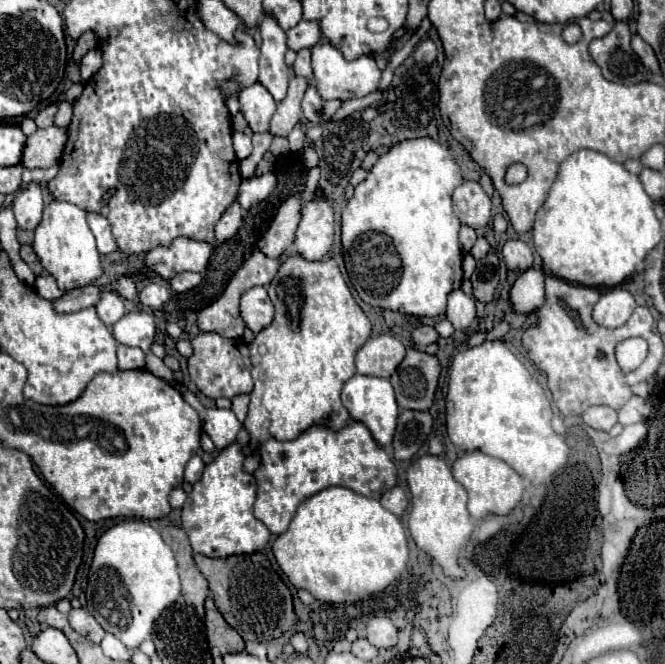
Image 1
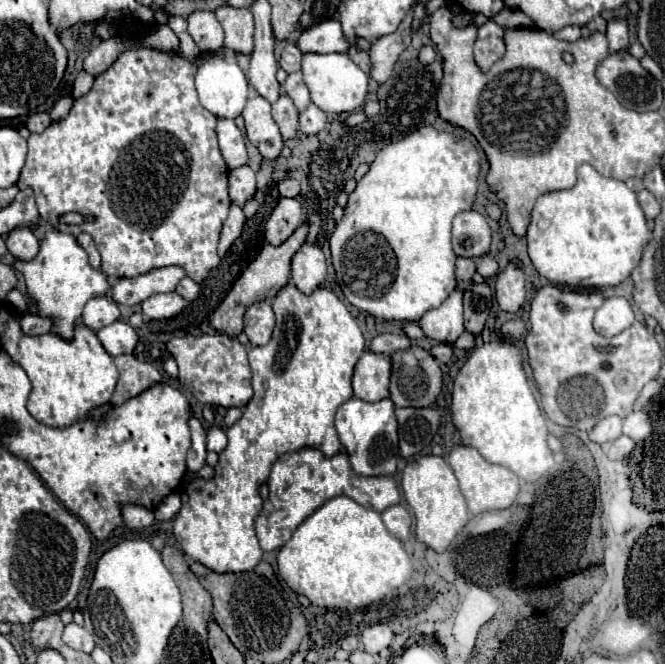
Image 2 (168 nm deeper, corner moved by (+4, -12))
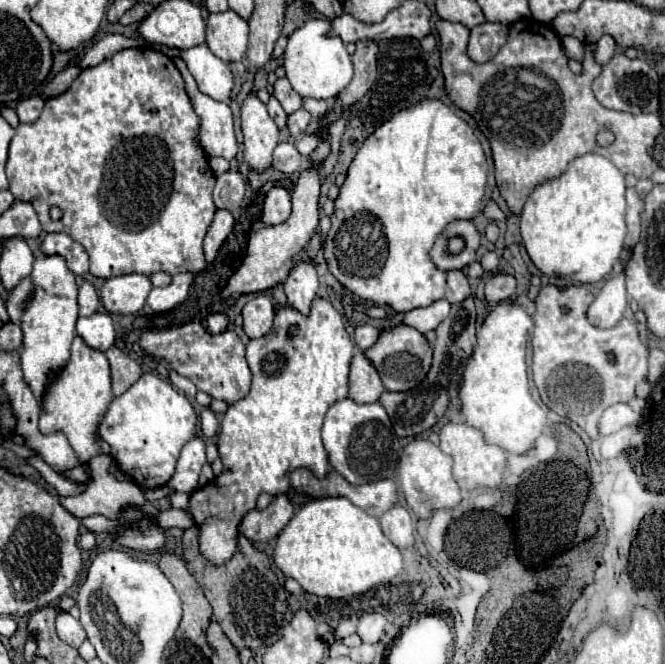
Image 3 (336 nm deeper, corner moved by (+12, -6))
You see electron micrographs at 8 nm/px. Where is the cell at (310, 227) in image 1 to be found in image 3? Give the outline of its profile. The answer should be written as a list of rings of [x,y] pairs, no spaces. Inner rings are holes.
[[[298,260],[284,282],[284,292],[288,296],[290,306],[300,310],[302,314],[308,314],[310,302],[318,294],[318,274],[314,264]]]

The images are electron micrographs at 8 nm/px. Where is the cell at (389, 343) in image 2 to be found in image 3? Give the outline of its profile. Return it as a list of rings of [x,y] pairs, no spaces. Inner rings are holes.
[[[362,324],[362,326],[356,326],[354,342],[356,342],[358,348],[368,350],[370,346],[376,344],[378,336],[380,336],[380,328],[376,328],[376,326],[368,326],[368,324]]]

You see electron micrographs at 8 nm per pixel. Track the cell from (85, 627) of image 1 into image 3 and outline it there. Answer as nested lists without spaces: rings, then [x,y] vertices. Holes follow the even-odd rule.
[[[58,612],[58,616],[56,616],[56,632],[58,632],[60,640],[64,640],[66,644],[70,644],[74,648],[78,648],[86,640],[84,628],[68,612]]]

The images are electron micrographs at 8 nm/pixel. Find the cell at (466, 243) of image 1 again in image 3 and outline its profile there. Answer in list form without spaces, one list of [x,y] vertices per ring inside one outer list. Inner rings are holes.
[[[448,270],[446,280],[448,280],[446,300],[448,300],[450,304],[458,304],[458,302],[462,302],[464,298],[468,298],[468,296],[472,294],[464,270]]]

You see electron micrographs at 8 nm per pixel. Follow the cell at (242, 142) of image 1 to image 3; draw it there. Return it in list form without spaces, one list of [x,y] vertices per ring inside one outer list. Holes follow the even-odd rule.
[[[174,56],[172,60],[174,60],[176,68],[180,70],[184,82],[186,82],[186,92],[194,104],[196,114],[202,120],[200,122],[202,148],[206,150],[208,156],[222,156],[226,160],[236,158],[238,142],[236,142],[236,134],[234,134],[230,106],[224,102],[216,102],[210,96],[202,94],[180,56]]]

